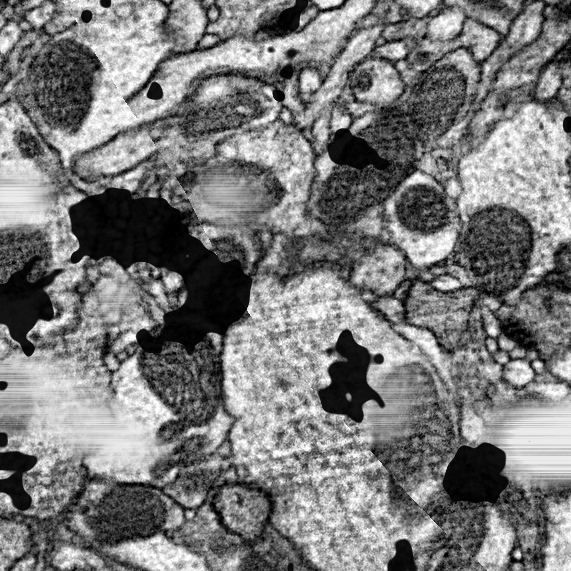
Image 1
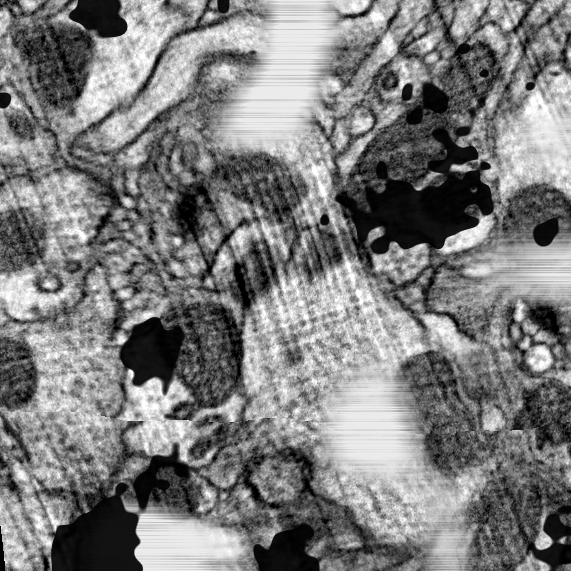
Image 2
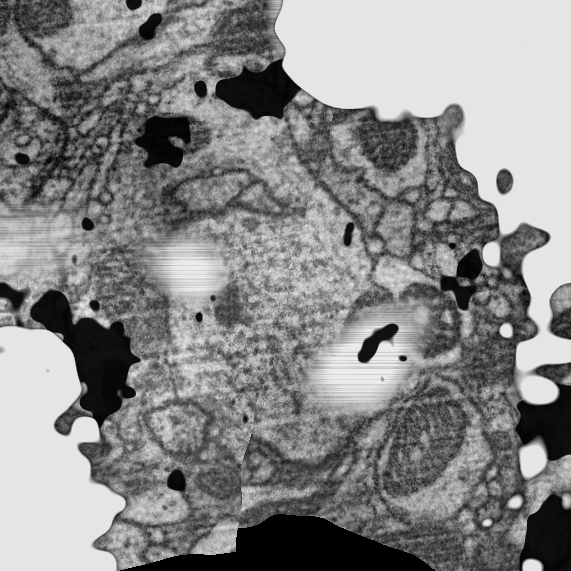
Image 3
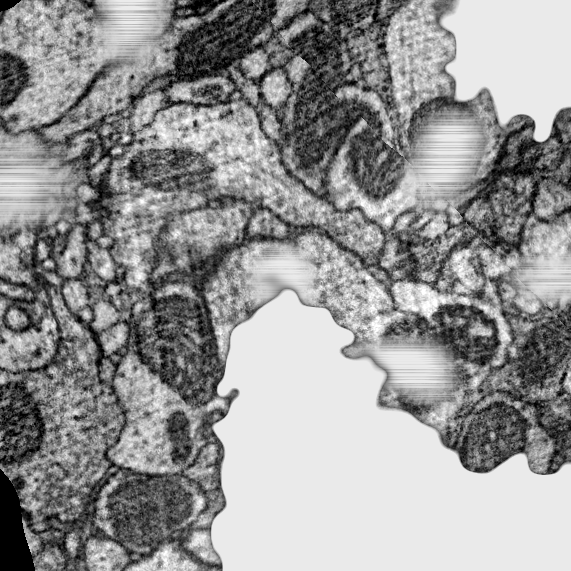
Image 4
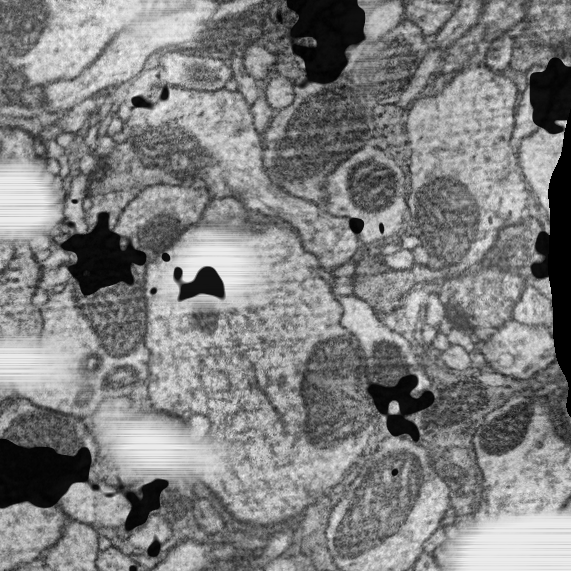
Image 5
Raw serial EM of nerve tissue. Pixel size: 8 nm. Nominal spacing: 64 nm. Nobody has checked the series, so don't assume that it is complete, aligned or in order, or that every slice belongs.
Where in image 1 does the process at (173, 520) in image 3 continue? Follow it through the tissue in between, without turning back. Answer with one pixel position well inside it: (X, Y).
(156, 554)

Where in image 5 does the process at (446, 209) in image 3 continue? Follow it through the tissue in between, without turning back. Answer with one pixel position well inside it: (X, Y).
(404, 259)

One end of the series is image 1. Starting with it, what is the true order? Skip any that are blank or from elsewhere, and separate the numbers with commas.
1, 2, 5, 4, 3

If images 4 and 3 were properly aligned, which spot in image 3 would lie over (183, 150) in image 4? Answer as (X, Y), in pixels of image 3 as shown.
(199, 119)

